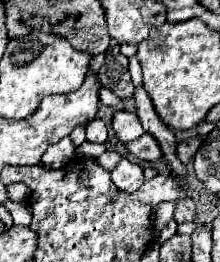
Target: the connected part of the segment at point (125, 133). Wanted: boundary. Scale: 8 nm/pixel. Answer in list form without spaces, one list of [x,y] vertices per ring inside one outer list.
[[[115,110],[115,114],[113,114],[113,130],[115,130],[117,138],[123,144],[127,144],[131,140],[137,140],[145,132],[141,128],[141,122],[137,120],[137,114],[123,112],[123,110]]]

